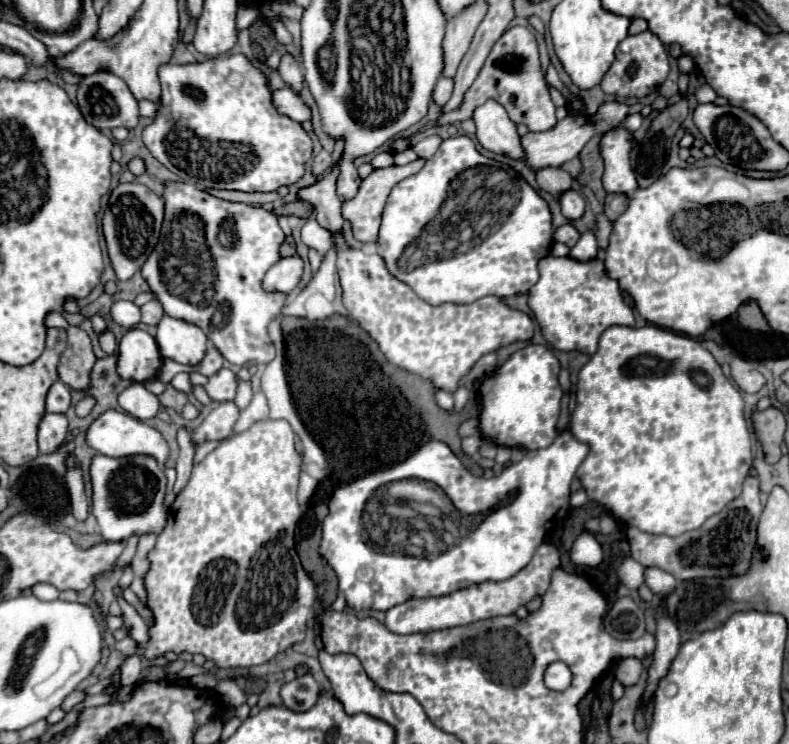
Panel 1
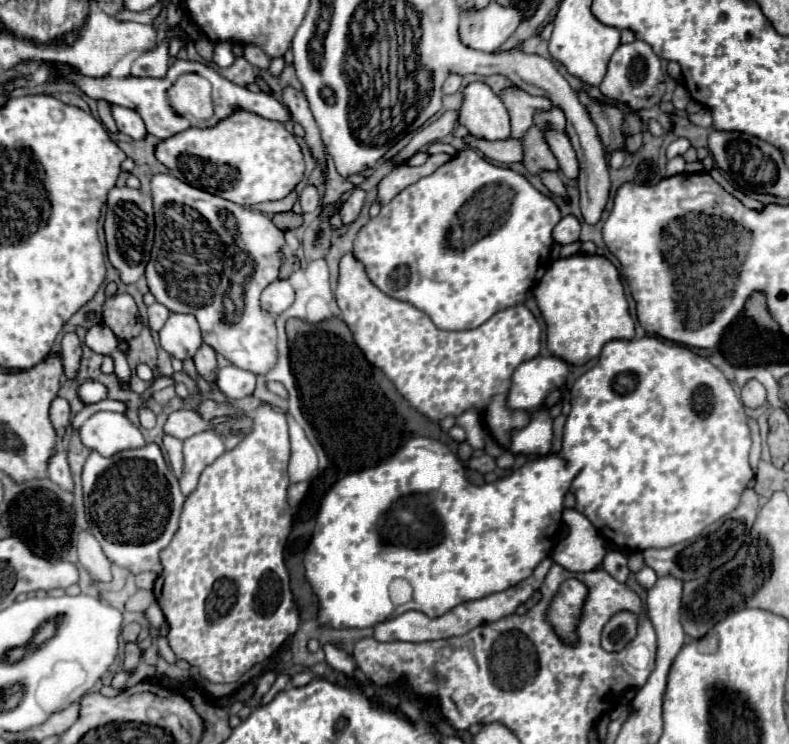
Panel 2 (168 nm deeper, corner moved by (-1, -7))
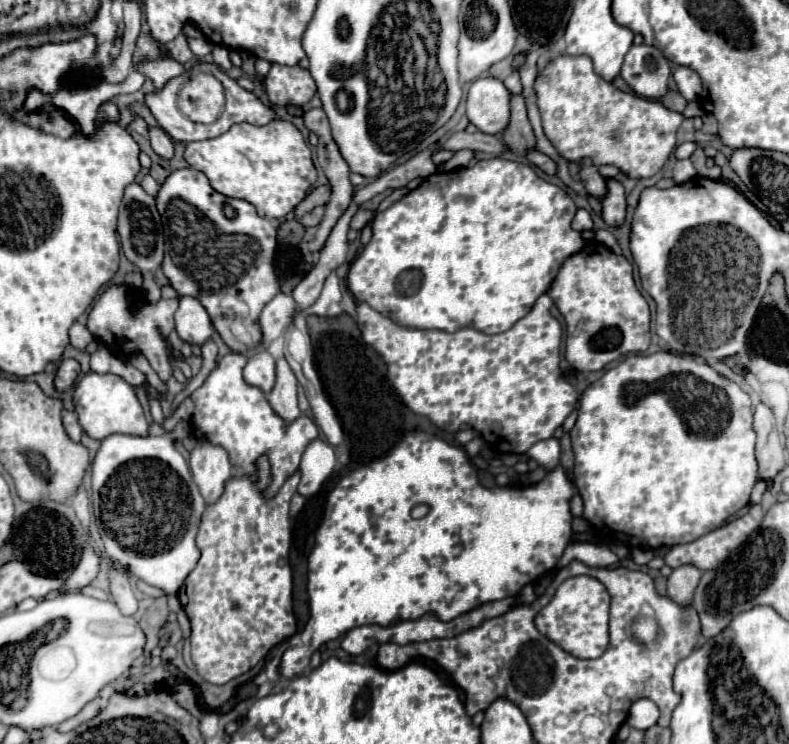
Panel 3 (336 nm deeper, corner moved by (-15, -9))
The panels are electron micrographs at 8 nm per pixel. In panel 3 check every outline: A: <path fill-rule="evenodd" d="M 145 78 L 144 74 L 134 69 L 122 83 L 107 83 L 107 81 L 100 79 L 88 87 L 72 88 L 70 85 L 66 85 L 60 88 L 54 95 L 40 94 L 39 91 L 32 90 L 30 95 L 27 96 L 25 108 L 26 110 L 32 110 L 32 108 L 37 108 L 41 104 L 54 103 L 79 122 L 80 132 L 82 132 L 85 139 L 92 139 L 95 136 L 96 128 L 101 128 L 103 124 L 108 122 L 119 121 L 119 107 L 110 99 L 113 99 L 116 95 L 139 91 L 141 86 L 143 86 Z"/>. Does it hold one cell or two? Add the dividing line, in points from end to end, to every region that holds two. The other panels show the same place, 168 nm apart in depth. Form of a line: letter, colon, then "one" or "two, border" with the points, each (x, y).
A: two, border (109, 100), (104, 100), (97, 107), (93, 118), (95, 128)

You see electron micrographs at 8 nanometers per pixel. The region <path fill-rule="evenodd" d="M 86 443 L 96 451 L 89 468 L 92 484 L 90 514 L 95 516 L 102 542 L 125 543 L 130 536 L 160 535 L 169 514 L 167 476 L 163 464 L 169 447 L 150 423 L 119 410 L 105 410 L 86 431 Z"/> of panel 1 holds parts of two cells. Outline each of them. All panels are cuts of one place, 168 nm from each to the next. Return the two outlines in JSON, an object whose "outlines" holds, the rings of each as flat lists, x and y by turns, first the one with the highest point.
{"outlines":[[[113,409,105,410,90,423,86,431,86,443,97,453,112,458,145,454,154,457,160,465,163,465,169,456,167,441,159,430,151,427,150,423,137,420,124,411]],[[96,453,89,468,92,484,90,514,95,516,102,542,125,543,130,536,160,535,169,514,167,476,163,465,145,454,112,458]]]}

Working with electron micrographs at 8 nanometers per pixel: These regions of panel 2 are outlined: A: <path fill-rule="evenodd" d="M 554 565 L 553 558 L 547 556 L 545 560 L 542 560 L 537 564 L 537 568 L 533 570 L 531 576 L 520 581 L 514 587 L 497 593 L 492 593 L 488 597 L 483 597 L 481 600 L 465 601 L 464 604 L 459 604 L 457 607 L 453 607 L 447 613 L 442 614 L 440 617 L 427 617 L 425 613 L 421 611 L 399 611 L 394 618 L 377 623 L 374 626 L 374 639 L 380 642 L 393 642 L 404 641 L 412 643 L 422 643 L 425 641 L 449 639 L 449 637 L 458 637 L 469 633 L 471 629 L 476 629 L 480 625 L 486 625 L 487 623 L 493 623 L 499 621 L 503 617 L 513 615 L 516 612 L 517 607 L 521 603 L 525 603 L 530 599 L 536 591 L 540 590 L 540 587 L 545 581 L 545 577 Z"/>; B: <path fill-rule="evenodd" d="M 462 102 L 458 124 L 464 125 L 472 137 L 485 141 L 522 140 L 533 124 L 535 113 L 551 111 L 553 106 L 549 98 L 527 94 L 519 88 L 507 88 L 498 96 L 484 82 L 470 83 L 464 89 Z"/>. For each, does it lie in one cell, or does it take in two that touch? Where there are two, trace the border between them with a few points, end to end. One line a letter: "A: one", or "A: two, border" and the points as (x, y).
A: one
B: two, border (500, 96), (508, 112), (511, 137)

